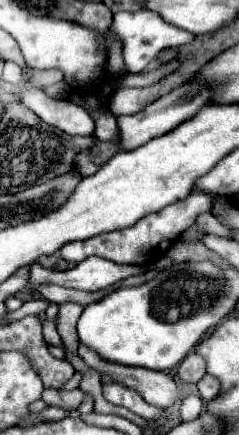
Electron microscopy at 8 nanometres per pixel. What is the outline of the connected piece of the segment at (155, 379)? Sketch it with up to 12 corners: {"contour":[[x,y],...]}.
{"contour":[[79,346],[79,356],[115,382],[131,386],[157,408],[179,400],[165,372],[111,364]]}

